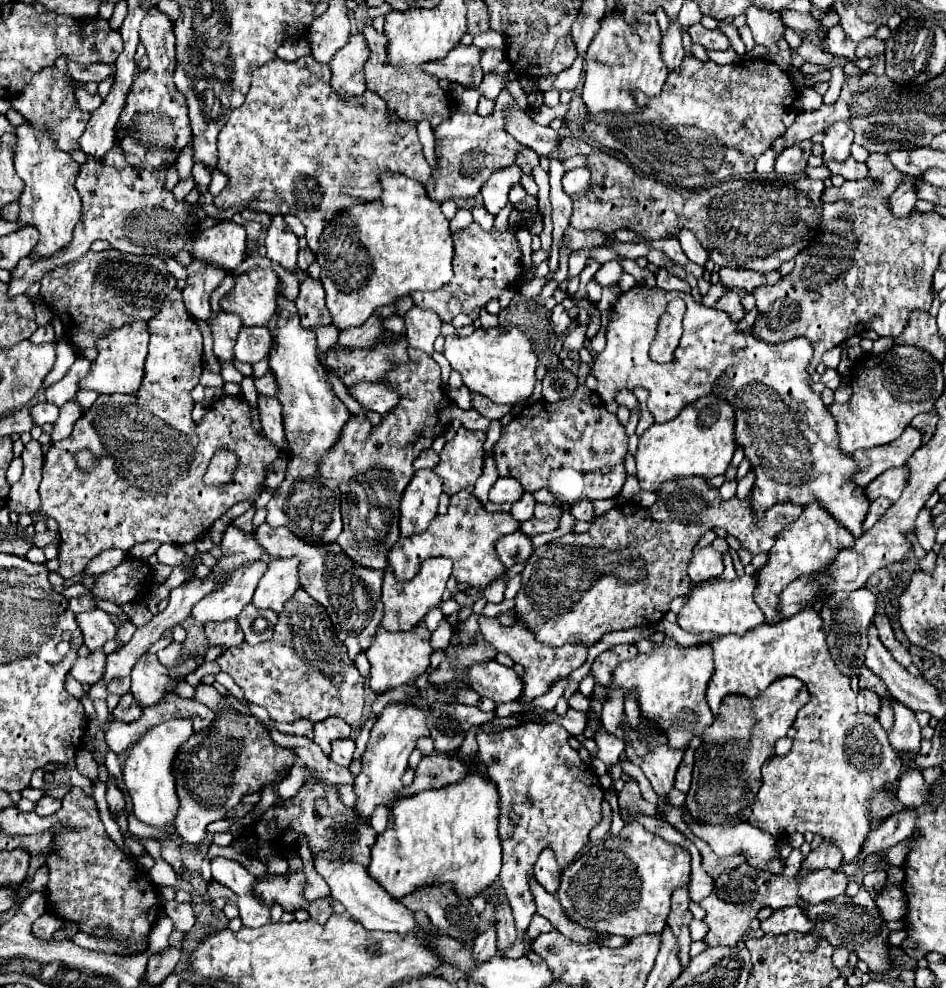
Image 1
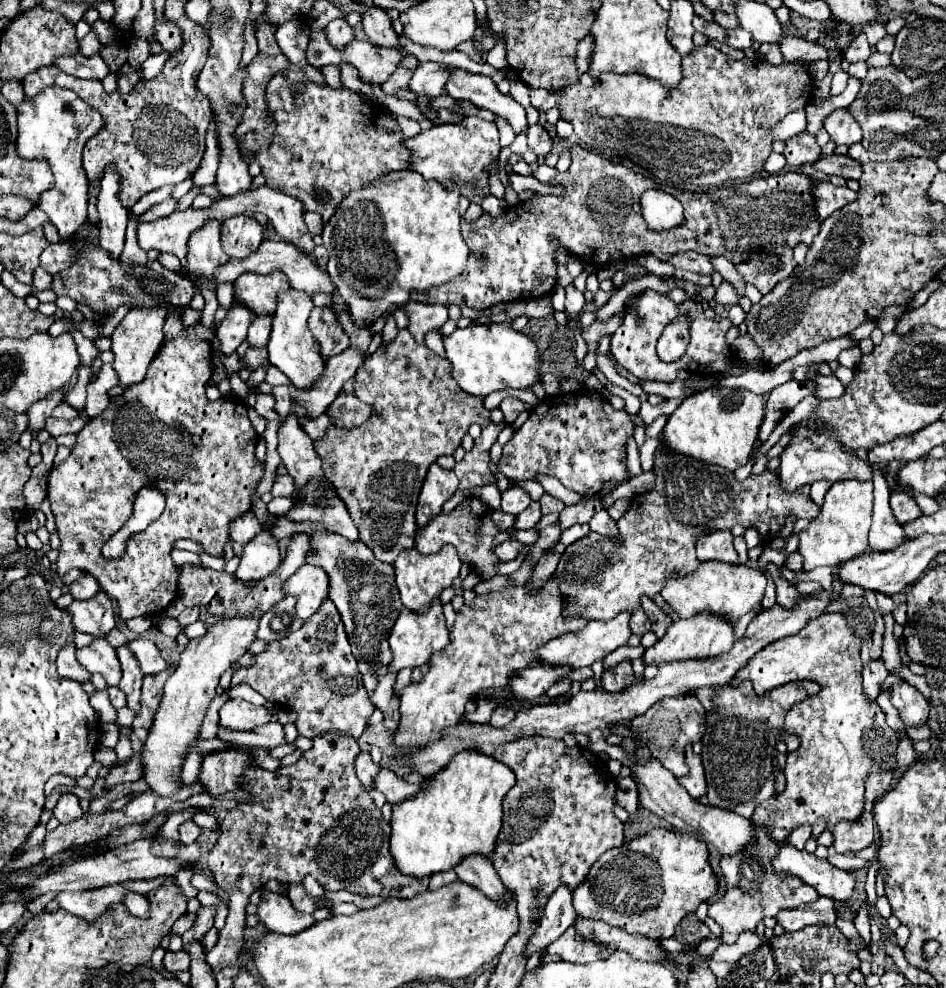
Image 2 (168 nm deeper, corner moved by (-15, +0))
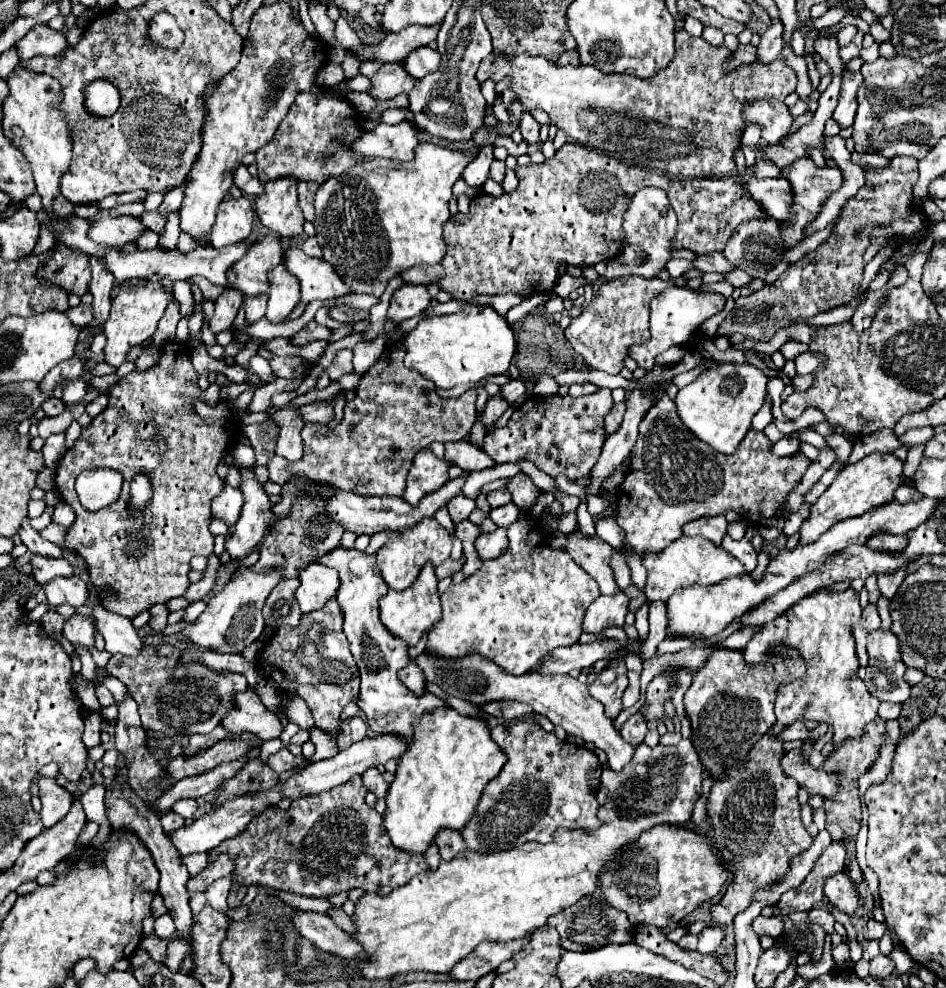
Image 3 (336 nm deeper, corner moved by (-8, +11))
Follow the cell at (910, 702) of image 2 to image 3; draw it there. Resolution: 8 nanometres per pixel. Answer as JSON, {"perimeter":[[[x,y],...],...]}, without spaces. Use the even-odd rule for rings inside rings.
{"perimeter":[[[890,629],[870,631],[866,637],[868,665],[864,683],[868,691],[890,703],[904,703],[910,695],[910,685],[904,681],[906,665],[902,663],[900,645]]]}

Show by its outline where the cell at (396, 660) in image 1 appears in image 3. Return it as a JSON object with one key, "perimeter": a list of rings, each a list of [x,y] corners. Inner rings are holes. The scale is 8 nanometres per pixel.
{"perimeter":[[[426,563],[416,577],[416,581],[404,589],[404,591],[394,591],[390,589],[382,599],[380,599],[380,619],[388,627],[388,631],[396,637],[402,637],[410,647],[416,645],[422,637],[424,631],[432,629],[436,621],[442,617],[442,607],[440,607],[440,593],[438,593],[438,577],[434,573],[434,565]]]}

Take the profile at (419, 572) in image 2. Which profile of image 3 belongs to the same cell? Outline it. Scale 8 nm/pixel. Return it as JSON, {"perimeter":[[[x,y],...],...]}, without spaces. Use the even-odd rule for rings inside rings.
{"perimeter":[[[428,517],[428,519],[422,519],[418,525],[414,525],[412,529],[390,535],[390,539],[376,551],[378,569],[390,589],[402,591],[414,583],[416,575],[420,573],[420,569],[424,567],[426,561],[440,565],[444,559],[450,557],[450,549],[452,549],[450,533],[434,517]]]}

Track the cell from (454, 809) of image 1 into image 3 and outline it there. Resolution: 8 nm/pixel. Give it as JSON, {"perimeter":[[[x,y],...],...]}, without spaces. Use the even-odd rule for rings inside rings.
{"perimeter":[[[440,707],[438,711],[424,713],[414,723],[414,737],[406,753],[398,759],[396,781],[390,785],[390,793],[386,797],[388,807],[384,825],[392,843],[400,849],[406,849],[408,853],[424,853],[442,827],[460,831],[474,815],[484,787],[502,771],[504,763],[506,753],[492,741],[490,727],[484,719],[460,715],[456,709],[450,707]]]}

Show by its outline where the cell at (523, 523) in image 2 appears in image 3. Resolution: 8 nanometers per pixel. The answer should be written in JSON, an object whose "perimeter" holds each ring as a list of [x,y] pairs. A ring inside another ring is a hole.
{"perimeter":[[[506,503],[504,507],[496,507],[490,511],[490,519],[498,525],[498,527],[508,527],[510,523],[514,523],[520,517],[520,509],[514,503]]]}

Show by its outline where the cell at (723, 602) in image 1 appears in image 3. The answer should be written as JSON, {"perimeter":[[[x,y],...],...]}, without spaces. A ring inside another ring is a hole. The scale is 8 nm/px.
{"perimeter":[[[682,535],[674,543],[670,543],[664,551],[642,555],[642,565],[648,569],[648,583],[646,583],[646,597],[648,601],[668,601],[668,597],[678,589],[678,587],[688,587],[688,585],[714,585],[720,583],[728,577],[736,577],[746,573],[744,565],[738,559],[732,559],[722,547],[714,545],[708,539],[700,537],[686,537]]]}

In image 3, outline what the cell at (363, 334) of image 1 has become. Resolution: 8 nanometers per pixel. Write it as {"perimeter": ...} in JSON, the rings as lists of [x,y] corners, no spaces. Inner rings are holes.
{"perimeter":[[[286,407],[286,409],[278,411],[276,415],[272,415],[272,419],[280,427],[280,439],[278,439],[278,445],[276,445],[276,455],[280,455],[288,461],[302,459],[300,431],[302,431],[304,423],[298,415],[298,407]]]}

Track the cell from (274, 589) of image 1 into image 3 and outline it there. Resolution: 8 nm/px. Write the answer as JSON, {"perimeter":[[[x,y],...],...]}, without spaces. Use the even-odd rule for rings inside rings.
{"perimeter":[[[312,563],[300,571],[300,587],[296,589],[296,599],[302,613],[316,611],[328,603],[328,599],[336,597],[338,591],[338,575],[334,569],[324,567],[322,563]]]}

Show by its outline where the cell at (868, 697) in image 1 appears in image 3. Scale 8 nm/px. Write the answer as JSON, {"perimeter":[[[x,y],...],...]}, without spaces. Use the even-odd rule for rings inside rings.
{"perimeter":[[[868,603],[864,607],[864,611],[862,611],[862,619],[852,627],[852,633],[854,633],[854,639],[856,639],[856,655],[858,655],[858,661],[860,661],[862,667],[866,667],[866,663],[868,663],[868,655],[866,655],[866,635],[872,629],[880,629],[880,617],[878,617],[876,605]]]}

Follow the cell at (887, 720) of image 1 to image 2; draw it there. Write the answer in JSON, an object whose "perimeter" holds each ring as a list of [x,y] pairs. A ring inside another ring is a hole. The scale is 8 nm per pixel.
{"perimeter":[[[885,614],[883,616],[885,620],[885,640],[883,640],[883,662],[885,666],[889,668],[889,672],[897,672],[901,670],[901,656],[899,656],[899,650],[897,650],[897,640],[893,636],[893,626],[895,626],[895,620],[891,614]]]}

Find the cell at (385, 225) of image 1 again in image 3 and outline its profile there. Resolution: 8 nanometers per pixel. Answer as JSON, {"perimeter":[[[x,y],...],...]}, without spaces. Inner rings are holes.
{"perimeter":[[[420,143],[414,151],[414,161],[410,163],[396,163],[390,159],[364,159],[348,173],[326,179],[314,195],[316,239],[322,247],[324,259],[332,263],[344,283],[348,283],[358,293],[380,297],[386,289],[386,283],[404,269],[410,269],[418,263],[440,263],[446,253],[442,227],[450,217],[448,201],[452,197],[452,185],[458,181],[470,159],[476,159],[478,149],[480,147],[472,147],[470,151],[462,153],[438,147],[434,143]]]}

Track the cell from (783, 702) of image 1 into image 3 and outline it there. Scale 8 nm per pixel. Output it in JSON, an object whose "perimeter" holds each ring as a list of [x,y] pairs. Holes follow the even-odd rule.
{"perimeter":[[[774,647],[768,663],[748,667],[742,651],[716,651],[700,671],[694,673],[692,687],[684,695],[684,709],[692,721],[692,743],[698,749],[702,765],[714,779],[724,779],[724,771],[740,765],[752,745],[776,723],[774,699],[782,683],[804,675],[804,659],[795,649]]]}

